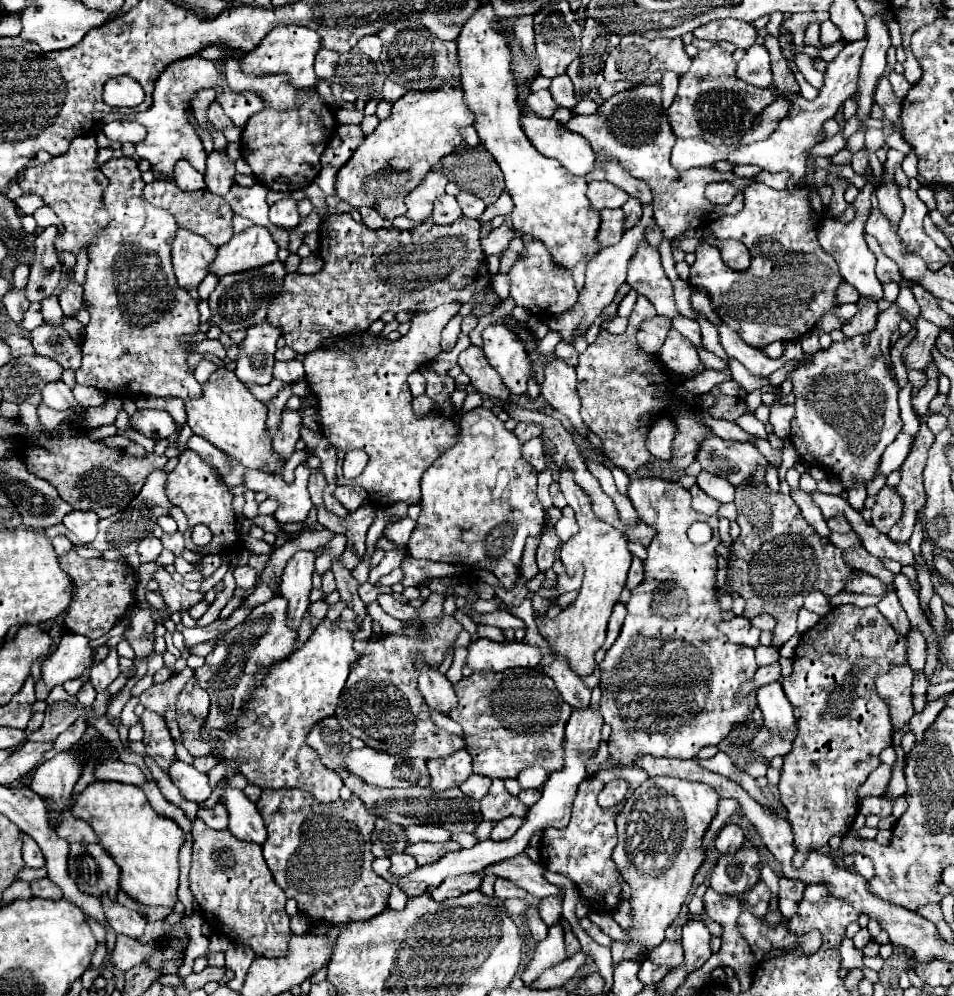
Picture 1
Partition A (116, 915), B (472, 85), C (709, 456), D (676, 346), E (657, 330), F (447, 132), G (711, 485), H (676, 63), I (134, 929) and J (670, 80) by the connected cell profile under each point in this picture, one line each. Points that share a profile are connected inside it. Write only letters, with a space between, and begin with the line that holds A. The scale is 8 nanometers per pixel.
A I
B
C
D
E
F
G
H
J

